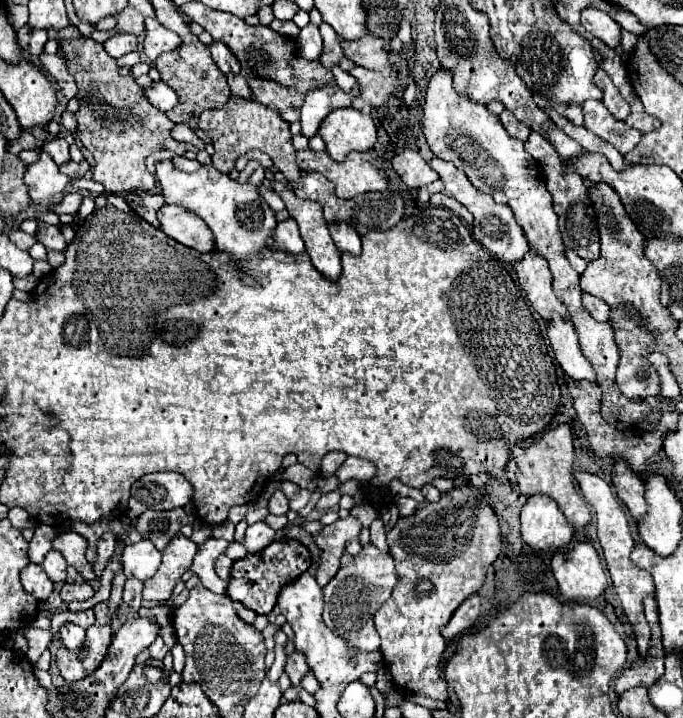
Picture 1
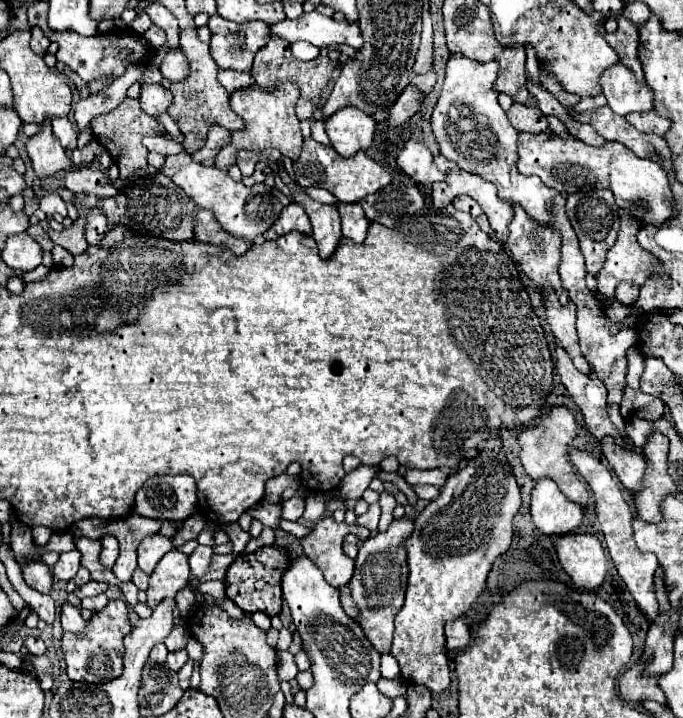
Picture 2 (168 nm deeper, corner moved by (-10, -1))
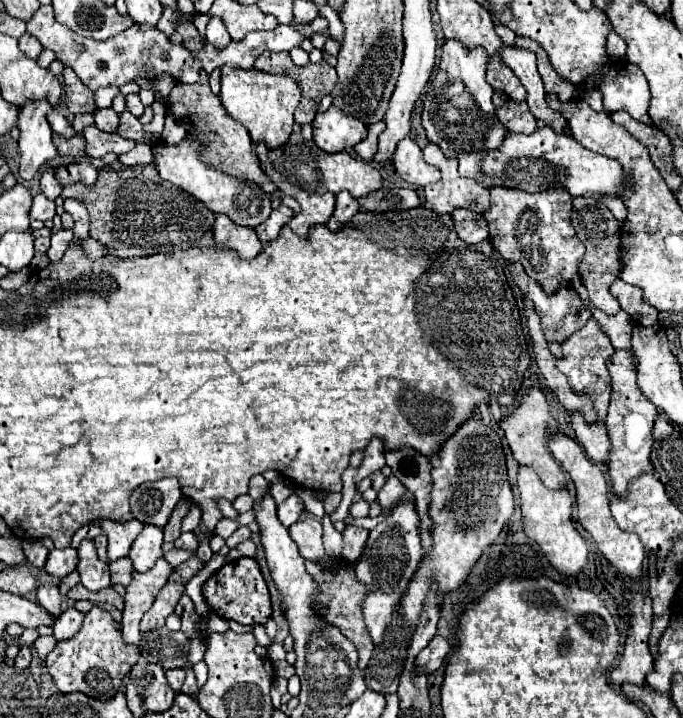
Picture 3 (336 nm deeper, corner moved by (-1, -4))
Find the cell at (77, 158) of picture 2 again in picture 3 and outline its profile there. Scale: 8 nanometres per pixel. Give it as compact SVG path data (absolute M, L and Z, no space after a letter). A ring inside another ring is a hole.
M78 136L60 138L56 148L58 148L60 156L72 156L72 158L84 156L84 138L78 138Z

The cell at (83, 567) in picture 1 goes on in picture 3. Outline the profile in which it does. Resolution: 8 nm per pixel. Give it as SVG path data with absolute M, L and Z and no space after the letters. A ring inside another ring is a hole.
M84 540L80 544L78 556L80 556L80 562L78 562L80 582L88 590L96 592L96 590L108 588L112 584L110 582L110 572L108 572L108 562L102 562L96 556L96 548L94 548L94 542L92 540Z

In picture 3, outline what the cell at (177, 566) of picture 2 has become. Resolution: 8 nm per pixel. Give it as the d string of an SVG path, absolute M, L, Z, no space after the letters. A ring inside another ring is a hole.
M160 558L150 570L146 572L132 572L132 582L126 586L124 594L124 610L122 610L122 636L128 644L140 642L140 620L146 610L154 604L160 588L168 582L172 568L170 564Z

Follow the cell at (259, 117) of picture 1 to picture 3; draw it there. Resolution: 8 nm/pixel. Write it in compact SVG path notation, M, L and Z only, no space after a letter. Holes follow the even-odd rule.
M224 66L220 98L228 114L248 128L254 142L262 140L272 150L282 146L290 138L294 124L294 110L300 102L300 90L292 78L260 72L256 68L242 70Z

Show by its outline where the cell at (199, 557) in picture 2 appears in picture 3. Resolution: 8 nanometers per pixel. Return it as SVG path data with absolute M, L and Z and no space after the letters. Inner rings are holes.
M172 548L170 552L164 552L164 560L166 562L170 562L170 566L178 566L178 564L182 564L182 562L186 562L190 558L190 554L186 552L186 550L178 550L178 548Z

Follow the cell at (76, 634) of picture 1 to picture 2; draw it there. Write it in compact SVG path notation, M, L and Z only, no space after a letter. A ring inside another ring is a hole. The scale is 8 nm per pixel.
M65 603L63 611L61 611L61 625L65 633L73 633L73 635L83 635L85 631L85 619L81 617L79 609L75 609L73 605Z

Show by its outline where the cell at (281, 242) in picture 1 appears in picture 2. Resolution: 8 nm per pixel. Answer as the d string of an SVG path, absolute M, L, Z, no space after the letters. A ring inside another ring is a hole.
M291 203L281 211L281 217L273 225L273 231L277 235L285 235L285 233L291 233L291 231L311 235L311 223L309 223L309 217L303 211L303 207L299 207L297 203Z

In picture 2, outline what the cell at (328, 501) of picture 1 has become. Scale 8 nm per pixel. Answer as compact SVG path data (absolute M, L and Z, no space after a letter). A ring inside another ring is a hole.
M359 465L355 471L345 475L345 479L339 485L339 493L345 499L361 499L363 491L369 487L373 477L375 477L375 467Z

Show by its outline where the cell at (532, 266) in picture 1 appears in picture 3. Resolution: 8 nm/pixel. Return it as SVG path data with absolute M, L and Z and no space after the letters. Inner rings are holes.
M496 186L490 190L490 210L484 218L490 228L494 248L508 262L520 262L530 278L534 278L548 294L554 294L560 284L574 278L578 264L584 258L584 246L576 238L570 222L572 196L568 190L554 188L538 194Z

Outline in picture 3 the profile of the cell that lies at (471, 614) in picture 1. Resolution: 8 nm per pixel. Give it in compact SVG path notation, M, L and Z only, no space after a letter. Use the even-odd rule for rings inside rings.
M434 636L434 640L418 654L416 672L424 672L424 674L436 672L442 666L448 652L450 652L448 640L442 638L442 636Z

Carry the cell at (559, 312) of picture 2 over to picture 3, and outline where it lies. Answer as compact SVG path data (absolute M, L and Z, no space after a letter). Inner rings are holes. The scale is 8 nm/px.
M508 262L508 270L512 272L514 282L520 286L522 294L524 294L526 298L532 300L532 304L534 304L534 312L540 316L542 330L544 330L544 336L546 336L548 348L550 348L550 352L558 358L558 356L562 354L562 352L560 352L562 342L564 342L566 338L570 338L576 330L580 330L580 328L584 326L584 322L588 322L588 318L592 316L590 308L582 302L582 298L578 296L578 292L572 288L570 282L562 284L562 286L558 288L558 292L554 292L554 294L546 294L546 292L542 290L542 286L540 286L536 280L532 280L532 278L522 270L522 264Z

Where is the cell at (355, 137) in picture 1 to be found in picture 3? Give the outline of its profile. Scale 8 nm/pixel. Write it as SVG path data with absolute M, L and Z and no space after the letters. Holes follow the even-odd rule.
M330 106L326 112L318 112L312 122L312 138L324 152L342 152L352 150L358 142L366 138L366 126L338 110L336 106Z

